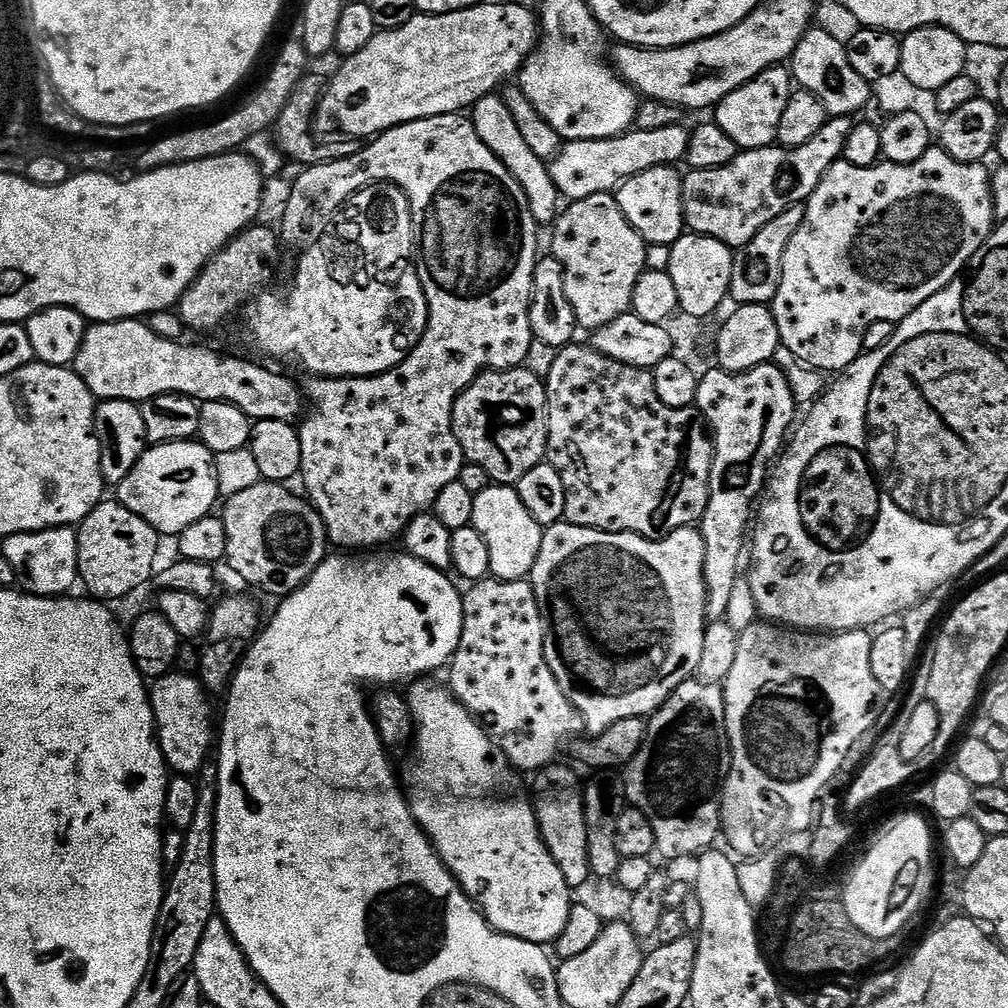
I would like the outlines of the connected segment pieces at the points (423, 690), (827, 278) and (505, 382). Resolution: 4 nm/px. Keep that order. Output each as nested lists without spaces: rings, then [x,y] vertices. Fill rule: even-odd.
[[[428,678],[417,679],[406,692],[416,744],[416,757],[408,768],[408,784],[406,780],[410,810],[442,862],[452,871],[461,890],[488,919],[489,926],[507,936],[529,940],[541,946],[551,945],[566,930],[574,892],[566,878],[562,878],[558,862],[550,858],[550,850],[536,820],[533,801],[520,785],[521,773],[516,771],[509,757],[497,748],[495,739],[486,731],[485,725],[463,708],[447,687],[439,688],[432,682]]]
[[[933,146],[918,158],[918,162],[909,164],[890,164],[887,162],[877,162],[870,166],[854,166],[843,158],[835,160],[826,170],[822,182],[810,194],[810,198],[804,204],[804,221],[802,226],[790,238],[790,242],[784,251],[782,258],[782,278],[778,286],[778,294],[772,299],[771,309],[774,318],[778,322],[778,334],[783,347],[790,350],[790,354],[795,360],[800,360],[810,368],[825,374],[839,374],[844,372],[856,359],[864,352],[864,335],[874,322],[890,322],[896,324],[904,320],[926,298],[938,294],[948,285],[955,276],[959,276],[968,263],[974,258],[974,254],[986,242],[986,238],[991,234],[994,221],[996,220],[996,211],[992,209],[992,178],[989,169],[984,169],[983,163],[963,164],[950,154],[946,154],[943,148]]]
[[[523,366],[481,372],[454,402],[452,429],[467,463],[482,466],[489,481],[514,486],[534,466],[545,463],[548,455],[548,390],[543,379]]]

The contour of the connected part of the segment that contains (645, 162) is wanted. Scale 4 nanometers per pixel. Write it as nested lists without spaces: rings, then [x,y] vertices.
[[[629,130],[605,140],[569,140],[548,164],[550,178],[565,201],[590,198],[594,194],[615,193],[624,181],[646,170],[669,167],[669,130]]]

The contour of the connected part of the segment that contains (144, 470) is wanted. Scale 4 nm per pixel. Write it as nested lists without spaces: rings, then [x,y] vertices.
[[[195,439],[153,444],[142,454],[138,466],[134,466],[130,474],[126,474],[124,481],[118,485],[118,492],[120,503],[125,504],[134,514],[138,514],[138,518],[150,522],[150,526],[154,526],[154,530],[160,533],[161,537],[179,537],[180,533],[186,530],[186,526],[194,526],[194,522],[209,515],[215,509],[212,507],[215,506],[216,500],[218,504],[220,491],[216,481],[214,453]]]

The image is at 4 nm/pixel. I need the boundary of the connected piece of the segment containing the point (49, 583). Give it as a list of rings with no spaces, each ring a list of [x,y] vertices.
[[[61,526],[59,528],[47,528],[41,532],[23,532],[13,536],[3,537],[2,554],[10,566],[14,566],[14,574],[19,587],[23,591],[33,596],[55,596],[64,598],[69,595],[68,592],[75,584],[78,584],[80,571],[78,570],[78,538],[77,529],[72,526]]]

